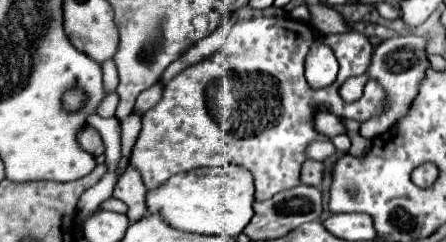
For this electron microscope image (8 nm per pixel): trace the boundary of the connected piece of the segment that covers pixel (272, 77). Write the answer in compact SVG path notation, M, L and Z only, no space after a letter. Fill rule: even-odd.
M256 17L250 21L248 19L236 21L228 33L224 47L220 51L216 51L212 55L212 59L204 59L204 61L188 67L180 75L176 75L164 87L162 101L154 109L150 109L148 113L142 115L142 129L138 135L138 145L134 145L134 149L132 149L130 163L142 173L142 181L148 191L158 189L162 183L166 183L176 173L184 173L184 171L190 171L196 167L222 167L224 163L246 165L252 171L258 201L266 201L266 199L274 197L274 193L292 189L292 187L300 185L300 169L302 169L302 163L308 159L306 147L314 139L328 141L328 137L322 137L314 129L316 111L326 109L336 117L356 119L360 123L386 111L388 95L382 89L382 85L378 87L378 81L374 81L374 79L368 79L362 99L358 99L354 103L344 103L342 97L338 95L338 87L348 77L366 73L366 69L370 67L372 51L374 49L370 45L370 41L358 31L338 33L338 35L320 35L316 29L312 31L312 27L308 23L302 23L302 21L296 21L290 17ZM310 35L318 35L320 43L328 45L336 53L338 63L340 63L336 81L318 91L312 89L304 79L304 57L312 45ZM214 83L218 89L212 99L208 97L210 103L206 103L206 95L210 95L210 93L206 93L204 89L214 87ZM224 89L232 89L230 91L232 95L224 95Z

